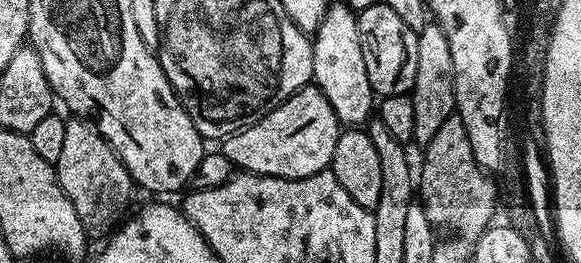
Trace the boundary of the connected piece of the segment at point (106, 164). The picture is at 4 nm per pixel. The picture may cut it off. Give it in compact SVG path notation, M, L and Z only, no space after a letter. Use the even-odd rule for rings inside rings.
M85 120L66 121L67 132L63 139L63 152L55 163L57 179L71 204L75 204L75 213L83 224L86 235L90 239L112 235L115 227L126 217L125 209L133 198L135 183L133 177L127 172L125 165L121 163L121 157L117 155L107 144L107 140L99 133L97 127Z

